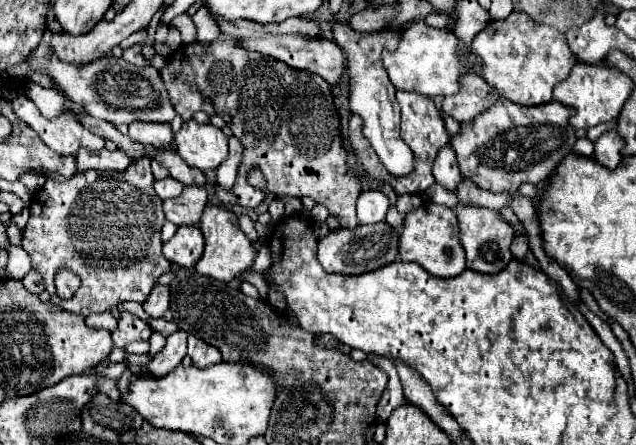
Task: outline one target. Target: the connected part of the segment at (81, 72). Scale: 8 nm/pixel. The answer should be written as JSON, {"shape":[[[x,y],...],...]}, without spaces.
{"shape":[[[44,33],[42,43],[36,51],[28,57],[28,63],[36,69],[42,69],[50,73],[52,81],[58,85],[58,91],[66,95],[66,99],[80,103],[92,117],[108,121],[112,125],[130,125],[134,121],[146,121],[146,123],[170,123],[176,117],[176,109],[170,103],[170,95],[164,87],[164,81],[158,73],[158,69],[144,65],[136,67],[124,59],[116,57],[104,57],[94,63],[76,67],[62,63],[56,59],[50,51],[50,33]]]}

